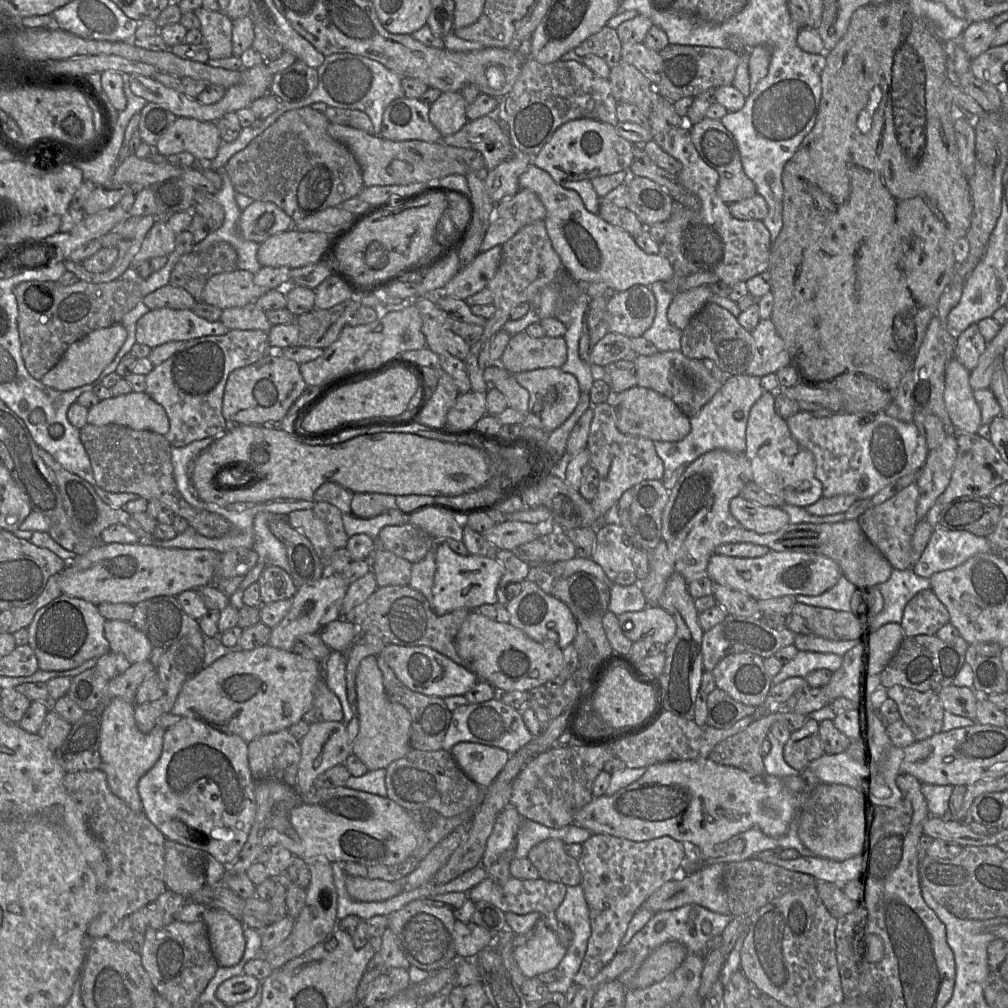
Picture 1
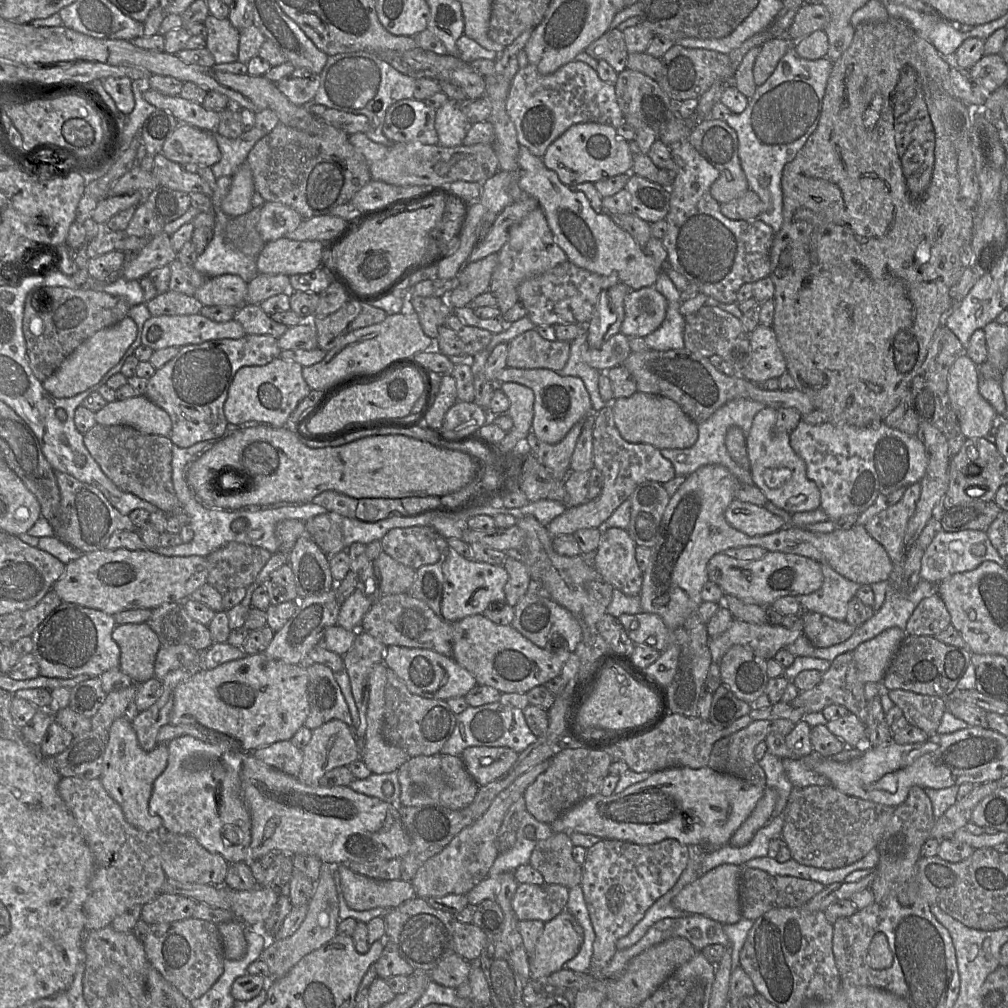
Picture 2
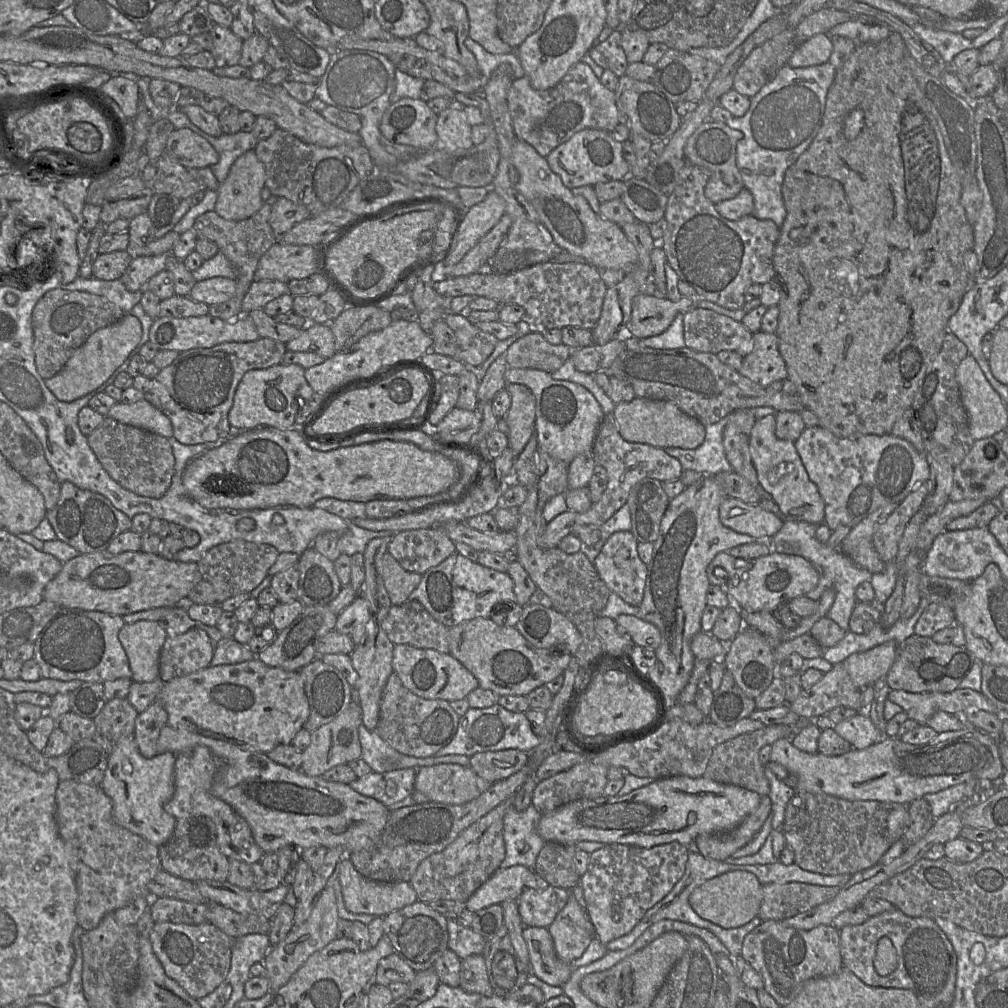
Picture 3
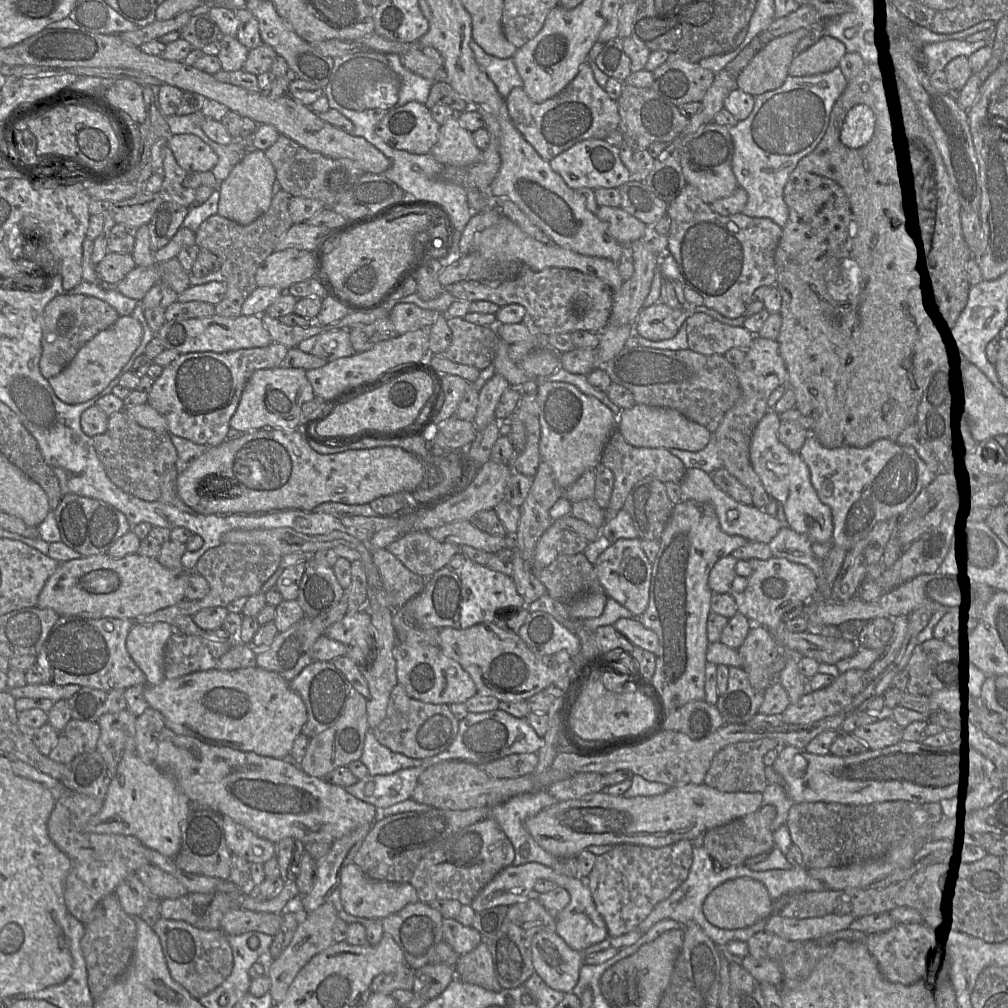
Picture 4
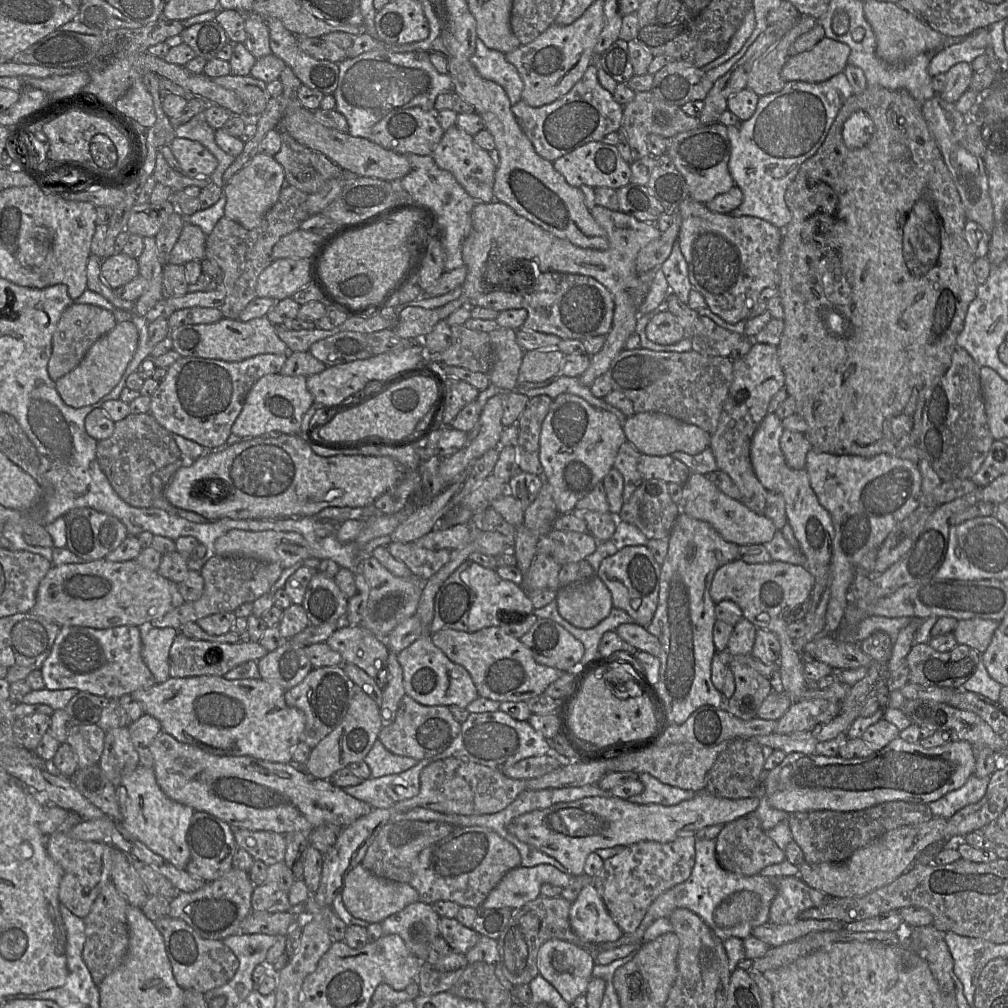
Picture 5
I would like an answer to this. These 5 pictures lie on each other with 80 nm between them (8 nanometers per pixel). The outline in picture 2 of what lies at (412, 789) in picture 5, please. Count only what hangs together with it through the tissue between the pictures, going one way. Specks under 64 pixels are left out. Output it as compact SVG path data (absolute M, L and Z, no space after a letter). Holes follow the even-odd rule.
M397 771L379 774L371 772L366 778L354 778L348 786L358 793L401 806L399 803L401 790Z

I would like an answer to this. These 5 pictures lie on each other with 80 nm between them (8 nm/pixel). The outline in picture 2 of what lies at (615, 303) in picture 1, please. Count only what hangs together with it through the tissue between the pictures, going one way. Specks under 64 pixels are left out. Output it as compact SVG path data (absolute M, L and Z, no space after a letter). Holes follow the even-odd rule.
M654 286L630 290L624 299L624 319L620 333L626 337L645 337L662 324L666 298Z

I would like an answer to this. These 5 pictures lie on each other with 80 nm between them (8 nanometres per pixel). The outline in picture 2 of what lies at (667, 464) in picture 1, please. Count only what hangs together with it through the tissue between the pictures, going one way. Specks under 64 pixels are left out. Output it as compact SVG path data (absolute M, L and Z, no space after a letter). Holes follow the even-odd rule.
M749 399L729 401L716 410L706 421L698 424L698 439L693 446L685 449L660 449L660 453L673 464L677 476L688 476L702 466L716 464L726 467L739 482L754 484L750 470L742 468L730 457L725 446L725 437L731 426L740 427L747 437L755 415L764 407L766 405L763 403Z

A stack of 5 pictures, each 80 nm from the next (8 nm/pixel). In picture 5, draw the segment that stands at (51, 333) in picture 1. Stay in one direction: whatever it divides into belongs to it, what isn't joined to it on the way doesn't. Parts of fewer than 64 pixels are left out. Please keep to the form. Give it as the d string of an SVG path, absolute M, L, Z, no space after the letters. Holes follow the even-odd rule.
M73 302L62 313L52 336L52 354L47 370L56 381L72 371L84 358L91 346L117 324L112 312L91 304Z

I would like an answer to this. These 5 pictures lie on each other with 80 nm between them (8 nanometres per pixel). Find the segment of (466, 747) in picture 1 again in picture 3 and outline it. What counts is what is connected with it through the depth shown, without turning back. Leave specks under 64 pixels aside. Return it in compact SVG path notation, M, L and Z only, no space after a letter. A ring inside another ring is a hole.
M517 749L479 752L470 757L469 766L484 780L494 783L523 768L529 753Z

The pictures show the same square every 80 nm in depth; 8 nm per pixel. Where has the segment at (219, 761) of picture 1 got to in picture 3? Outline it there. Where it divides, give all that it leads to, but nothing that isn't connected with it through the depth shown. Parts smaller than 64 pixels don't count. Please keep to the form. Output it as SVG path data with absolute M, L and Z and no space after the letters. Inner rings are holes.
M198 746L190 753L176 755L175 791L172 798L164 805L164 809L177 821L196 816L209 817L216 827L217 846L228 859L236 859L248 864L260 862L265 853L256 844L246 820L236 813L230 805L213 796L210 792L217 770L218 761L205 746Z

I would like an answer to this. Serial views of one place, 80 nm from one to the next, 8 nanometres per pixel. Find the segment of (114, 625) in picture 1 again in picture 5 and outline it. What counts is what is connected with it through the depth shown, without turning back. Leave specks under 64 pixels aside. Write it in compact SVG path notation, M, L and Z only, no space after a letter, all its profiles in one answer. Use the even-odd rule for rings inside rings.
M172 627L142 629L142 657L157 684L170 678L169 652L178 630Z

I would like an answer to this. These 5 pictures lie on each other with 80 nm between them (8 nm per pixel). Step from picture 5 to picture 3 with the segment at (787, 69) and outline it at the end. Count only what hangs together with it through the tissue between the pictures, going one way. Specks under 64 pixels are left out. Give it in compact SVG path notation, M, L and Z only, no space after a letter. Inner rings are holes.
M827 33L817 34L801 43L788 59L792 68L802 68L821 65L829 62L833 51L831 37Z

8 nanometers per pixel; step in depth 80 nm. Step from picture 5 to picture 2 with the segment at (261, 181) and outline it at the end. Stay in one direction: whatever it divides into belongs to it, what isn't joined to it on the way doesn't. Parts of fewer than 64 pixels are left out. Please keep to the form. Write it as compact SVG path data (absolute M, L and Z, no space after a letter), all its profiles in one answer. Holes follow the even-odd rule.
M244 162L232 177L230 189L221 202L221 210L230 217L246 214L253 208L255 192L251 168Z

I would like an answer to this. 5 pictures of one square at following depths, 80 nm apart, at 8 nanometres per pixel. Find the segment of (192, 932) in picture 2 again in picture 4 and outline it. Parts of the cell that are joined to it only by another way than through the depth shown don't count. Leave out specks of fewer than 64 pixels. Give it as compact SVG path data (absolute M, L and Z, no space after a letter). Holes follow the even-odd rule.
M160 918L153 927L158 935L171 977L194 998L213 991L230 975L233 953L228 936L221 929L196 928L183 920Z

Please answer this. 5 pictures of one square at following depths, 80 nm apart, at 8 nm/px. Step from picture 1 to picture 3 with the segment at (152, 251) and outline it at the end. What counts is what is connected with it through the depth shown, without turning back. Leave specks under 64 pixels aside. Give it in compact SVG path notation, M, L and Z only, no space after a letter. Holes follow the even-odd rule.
M170 254L134 257L120 278L127 290L137 292L144 290L147 282L156 274L165 270Z

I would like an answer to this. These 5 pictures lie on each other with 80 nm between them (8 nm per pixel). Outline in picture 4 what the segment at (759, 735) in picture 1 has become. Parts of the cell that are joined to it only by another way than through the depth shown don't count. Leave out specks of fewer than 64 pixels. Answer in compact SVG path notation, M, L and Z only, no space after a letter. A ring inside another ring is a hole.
M763 738L755 741L737 742L725 746L713 758L704 784L721 792L759 792L767 787L763 758L767 752L778 747L774 739Z

